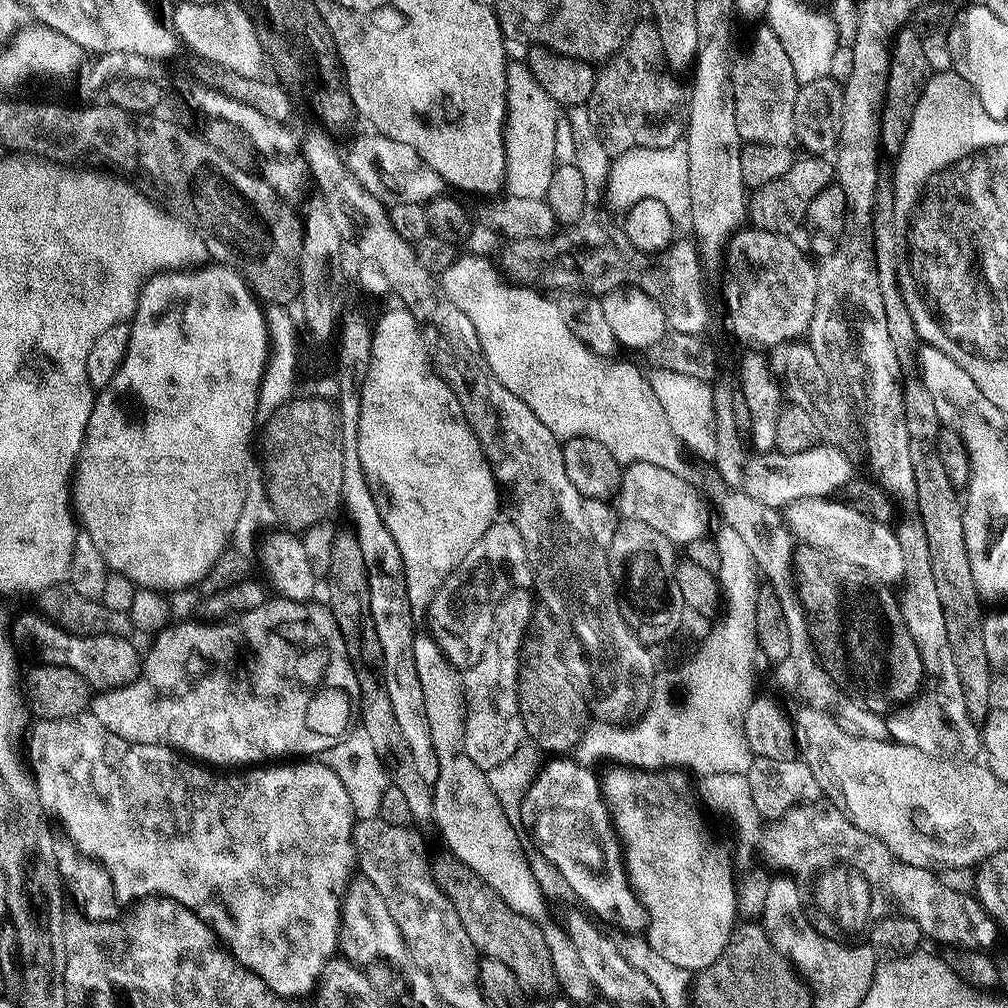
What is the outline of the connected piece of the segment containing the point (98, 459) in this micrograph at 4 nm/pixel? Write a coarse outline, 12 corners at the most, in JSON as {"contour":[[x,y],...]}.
{"contour":[[159,270],[74,511],[109,569],[199,585],[253,491],[265,309]]}

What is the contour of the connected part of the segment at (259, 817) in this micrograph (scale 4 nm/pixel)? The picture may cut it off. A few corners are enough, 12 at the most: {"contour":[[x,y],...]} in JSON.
{"contour":[[36,720],[45,812],[121,905],[198,914],[285,998],[341,947],[330,766],[213,770]]}

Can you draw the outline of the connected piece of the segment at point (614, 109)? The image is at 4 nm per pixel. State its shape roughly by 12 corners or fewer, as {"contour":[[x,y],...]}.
{"contour":[[651,23],[597,71],[587,110],[613,157],[686,132]]}

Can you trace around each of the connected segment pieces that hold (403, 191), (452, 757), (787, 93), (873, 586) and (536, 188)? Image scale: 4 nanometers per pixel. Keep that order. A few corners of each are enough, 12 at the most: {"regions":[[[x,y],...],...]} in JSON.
{"regions":[[[358,137],[345,164],[385,207],[425,205],[446,186],[412,146]],[[421,671],[447,851],[540,925],[545,889],[464,749],[464,682]],[[761,26],[732,62],[741,141],[791,145],[794,66]],[[796,549],[817,657],[850,699],[914,701],[924,660],[898,596]],[[509,63],[509,197],[545,199],[558,105]]]}

